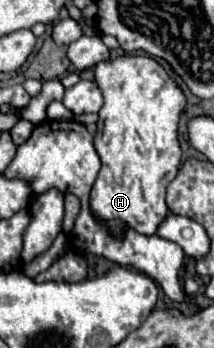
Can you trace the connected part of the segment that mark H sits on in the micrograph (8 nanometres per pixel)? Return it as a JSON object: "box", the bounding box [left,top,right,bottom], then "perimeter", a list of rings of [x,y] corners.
{"box":[90,56,186,238],"perimeter":[[[118,56],[110,62],[100,62],[94,68],[94,82],[102,90],[104,106],[98,112],[98,130],[94,134],[94,148],[102,160],[102,170],[90,192],[92,216],[102,222],[108,232],[122,238],[126,230],[134,230],[144,236],[156,234],[158,226],[168,214],[164,196],[166,186],[176,178],[180,166],[180,144],[178,144],[178,120],[184,110],[186,98],[180,88],[168,78],[164,68],[148,56]]]}

